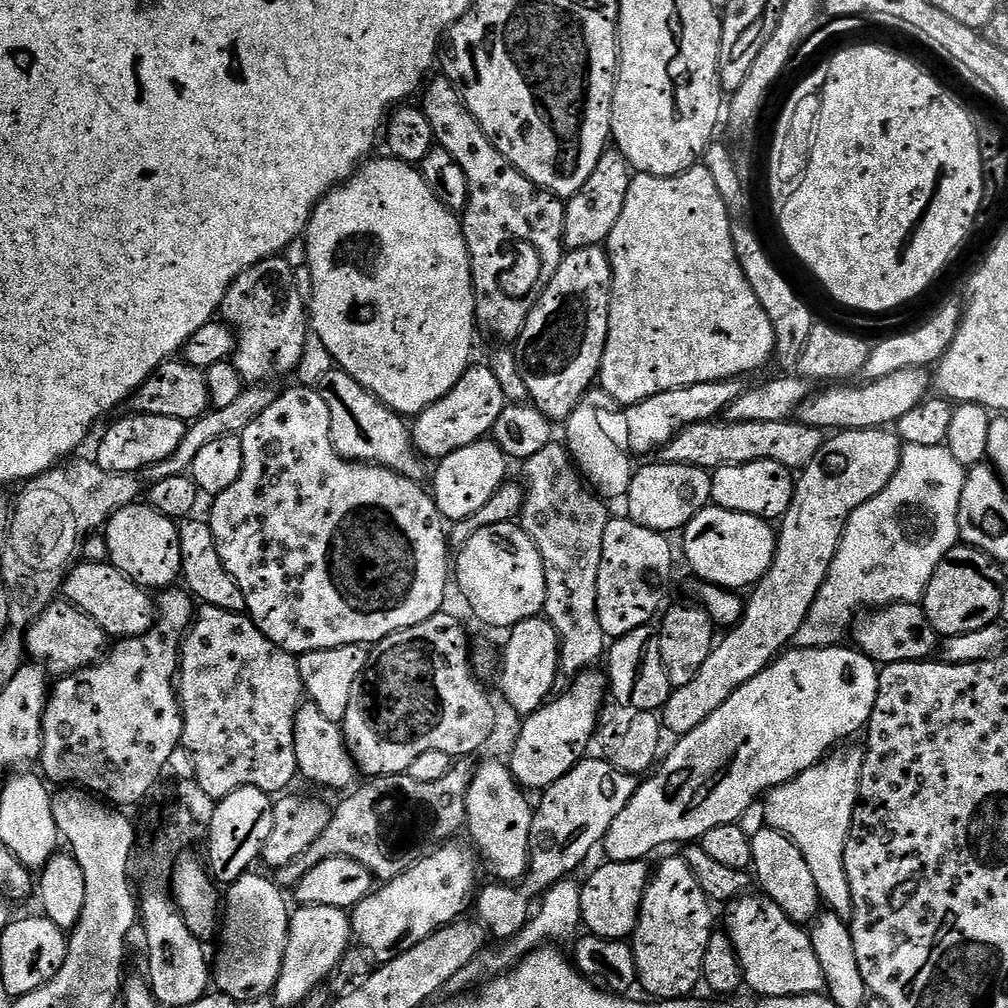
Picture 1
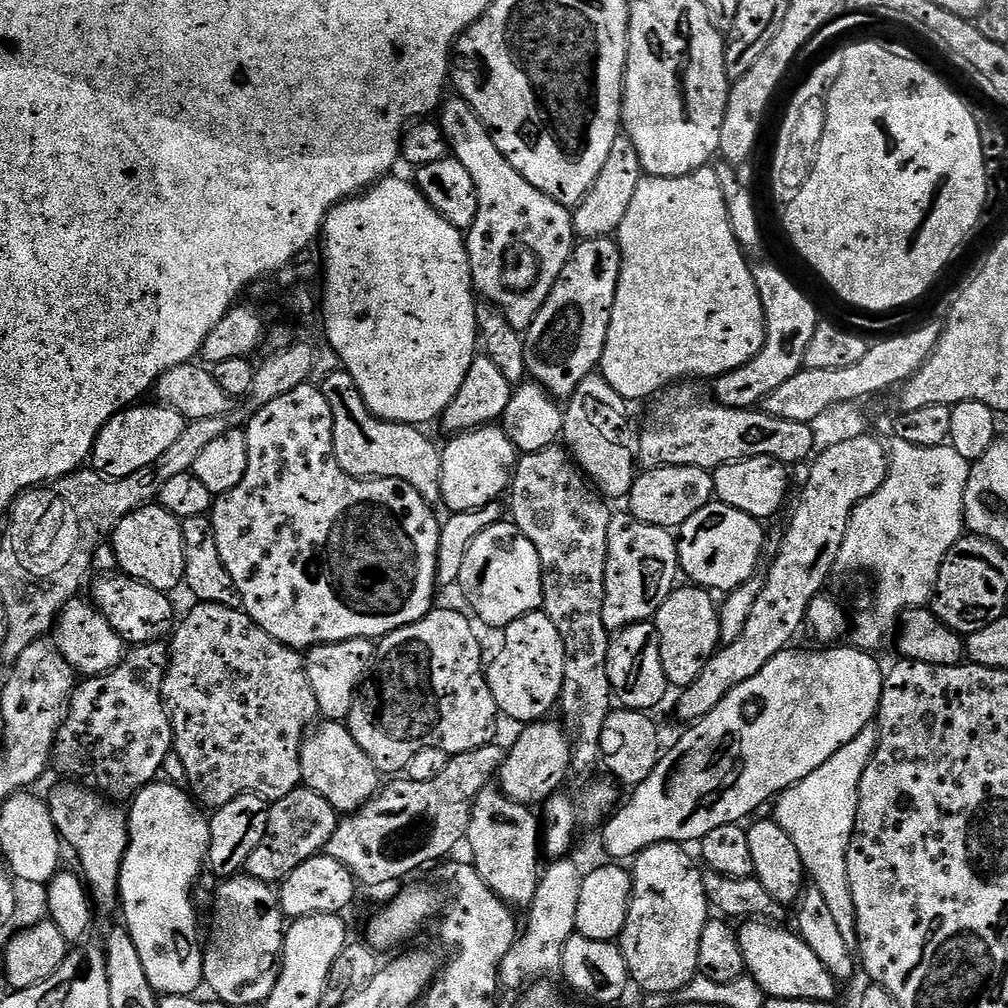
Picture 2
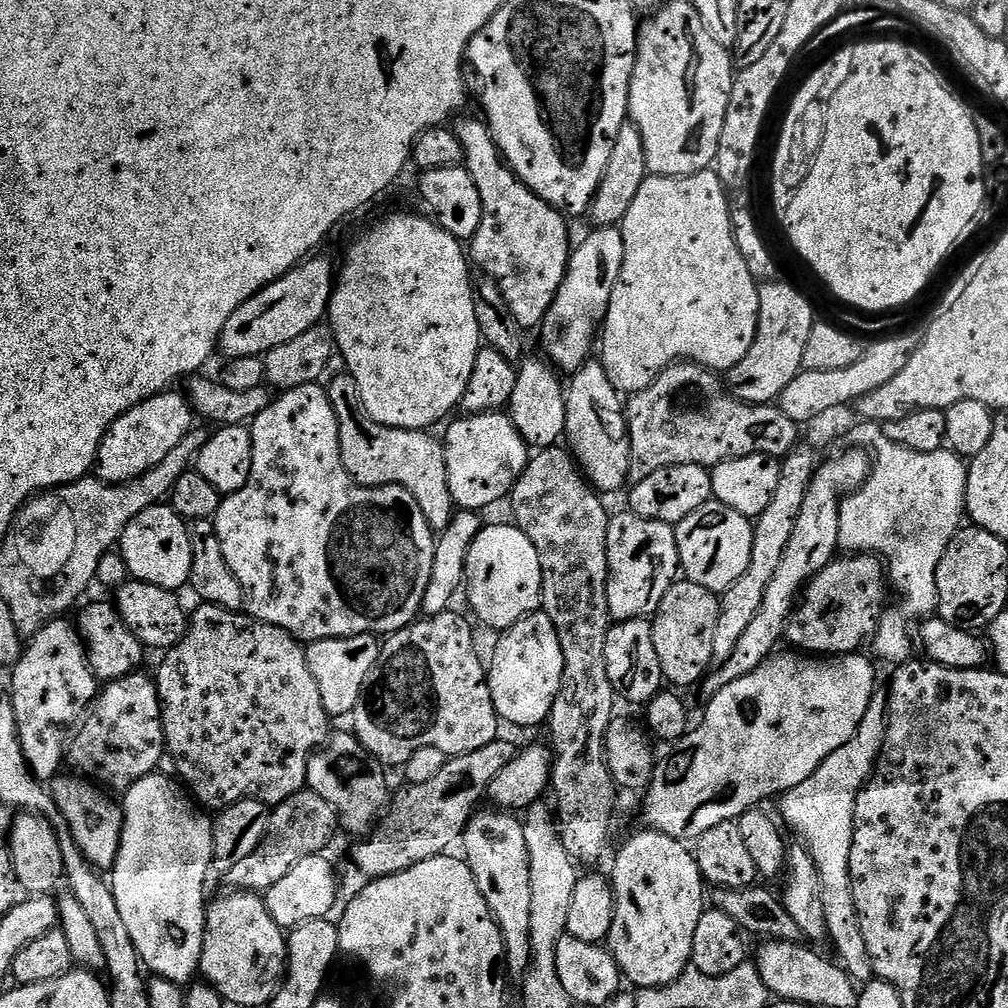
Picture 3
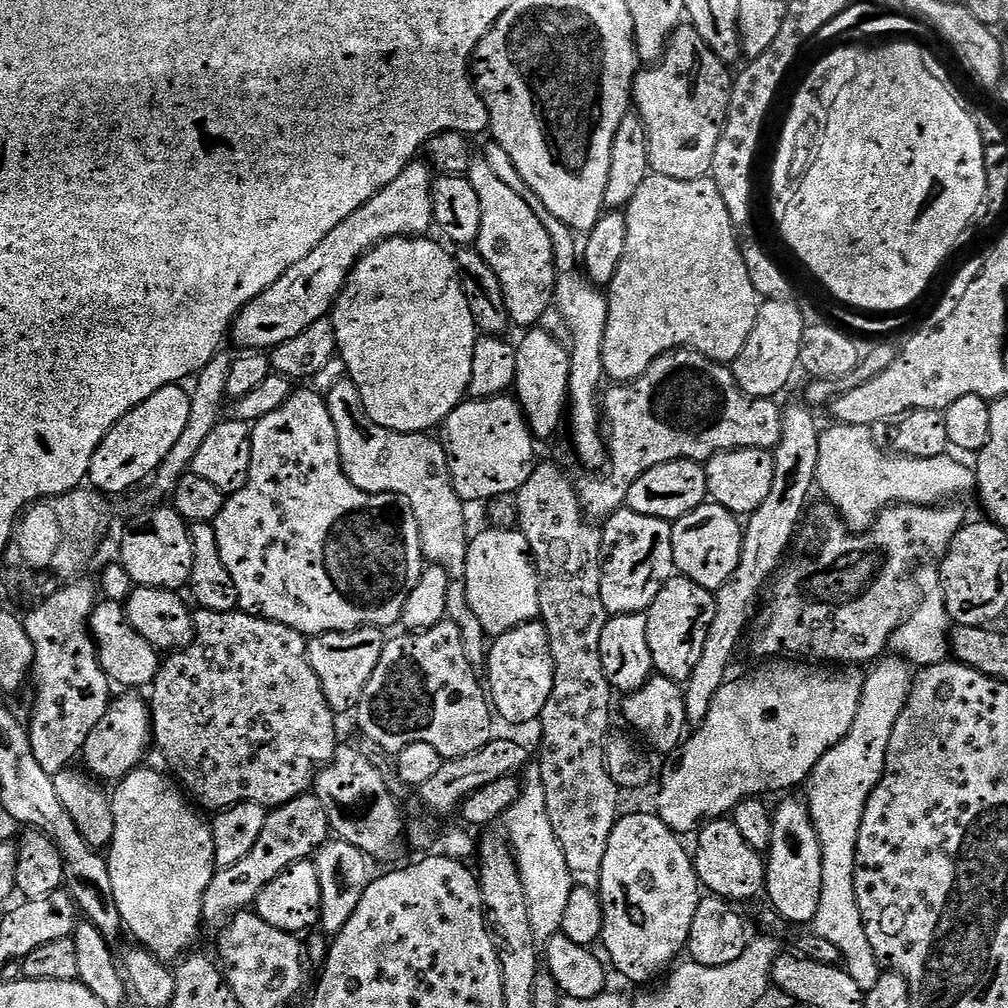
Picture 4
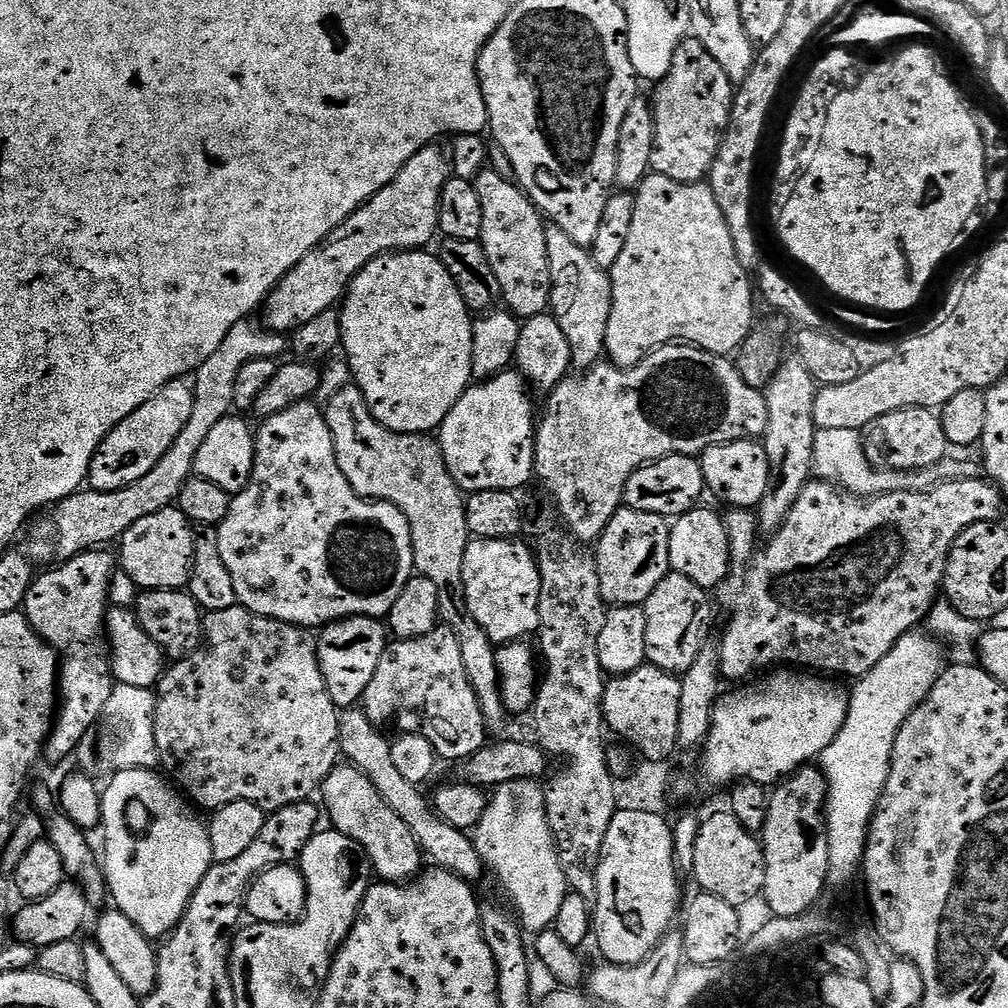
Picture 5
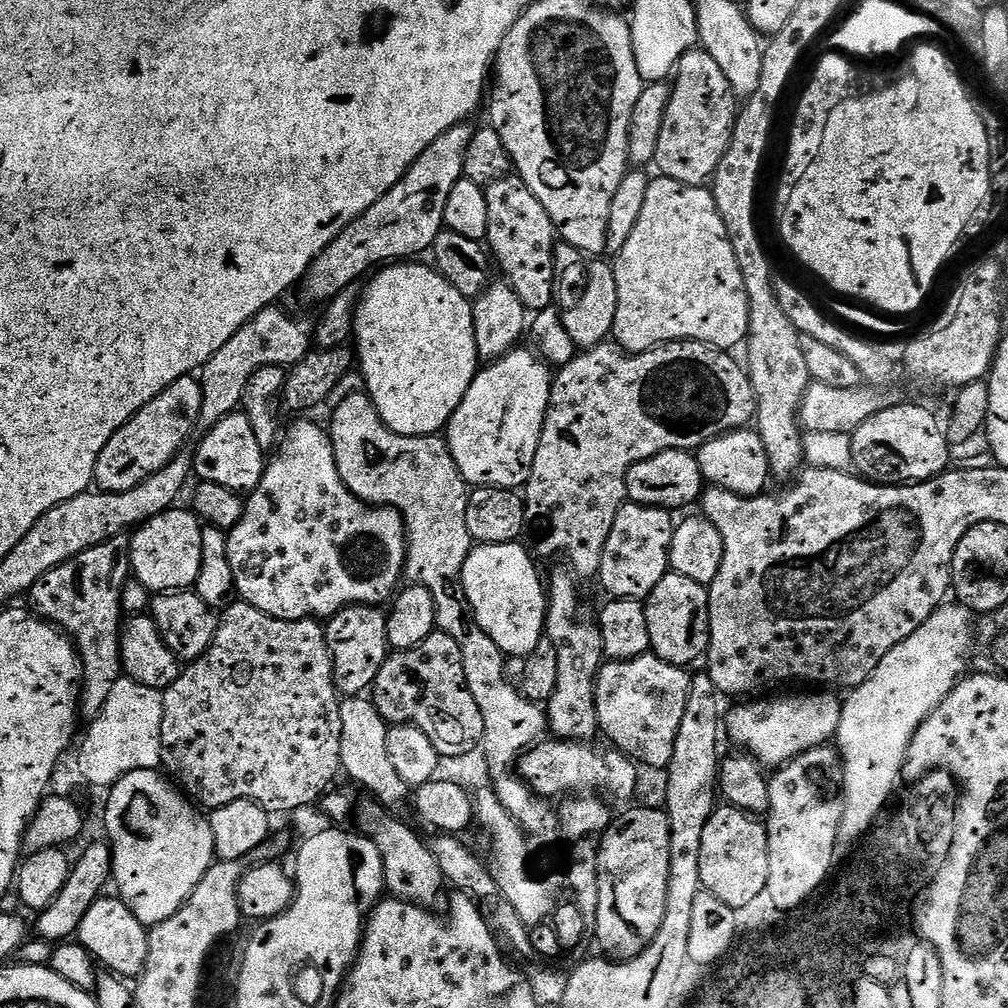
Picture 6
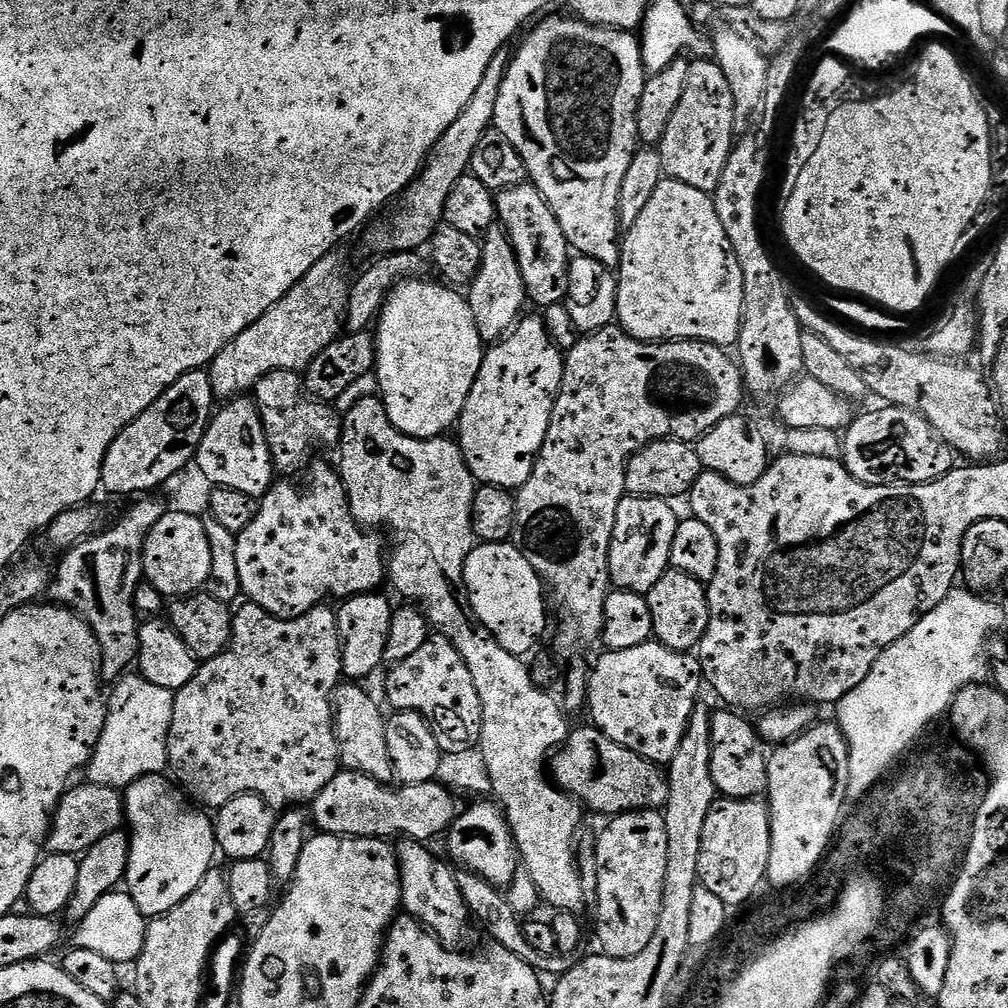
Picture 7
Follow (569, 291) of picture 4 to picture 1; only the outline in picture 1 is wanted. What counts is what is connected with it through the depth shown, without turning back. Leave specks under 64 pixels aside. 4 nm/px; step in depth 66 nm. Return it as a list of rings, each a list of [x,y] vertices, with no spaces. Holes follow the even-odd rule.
[[[601,388],[589,389],[571,412],[568,421],[565,421],[564,428],[564,440],[573,463],[596,495],[606,502],[627,497],[634,463],[623,405],[610,398]]]

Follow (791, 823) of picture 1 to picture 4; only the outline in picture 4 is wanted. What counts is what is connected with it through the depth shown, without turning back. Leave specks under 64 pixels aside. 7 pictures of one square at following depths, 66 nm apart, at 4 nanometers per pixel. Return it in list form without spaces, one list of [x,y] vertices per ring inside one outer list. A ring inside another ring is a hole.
[[[881,659],[871,669],[873,672],[865,675],[862,702],[858,706],[858,718],[854,718],[854,726],[848,731],[848,736],[842,738],[842,742],[835,744],[820,759],[806,784],[808,813],[814,822],[814,830],[818,830],[818,842],[822,846],[822,894],[810,932],[838,946],[850,978],[858,982],[864,993],[878,986],[882,965],[870,946],[870,938],[866,938],[862,910],[858,910],[858,894],[854,894],[858,830],[862,826],[866,802],[884,773],[886,746],[890,746],[894,722],[898,722],[898,714],[902,714],[906,706],[914,679],[913,669],[908,669],[906,661],[888,659]]]

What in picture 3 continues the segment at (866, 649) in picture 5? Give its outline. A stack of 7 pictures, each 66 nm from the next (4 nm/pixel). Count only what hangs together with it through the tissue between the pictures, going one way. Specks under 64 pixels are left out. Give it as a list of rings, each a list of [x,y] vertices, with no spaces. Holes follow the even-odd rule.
[[[844,554],[830,561],[804,589],[792,619],[788,621],[786,640],[793,649],[820,658],[856,654],[876,635],[880,618],[889,603],[886,568],[875,554]]]

